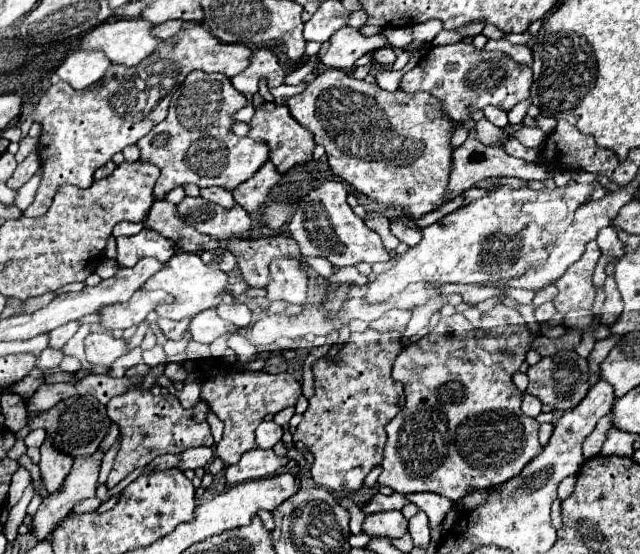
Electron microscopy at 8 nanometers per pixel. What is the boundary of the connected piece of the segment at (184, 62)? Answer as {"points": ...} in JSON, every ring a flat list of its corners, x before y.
{"points":[[201,24,185,28,175,36,179,40,173,48,153,52,153,56,137,64,137,68,121,68,113,64,97,88,73,90,69,84,59,82,43,94,35,110,35,122,43,128,37,146,43,180,33,204,23,212,25,216,35,218,45,214,63,184,89,188,97,168,105,166,113,154,121,152,125,146,135,144,167,116,173,90,183,84,191,70,221,72,233,78,249,66,249,58,253,54,245,44,219,42]]}

